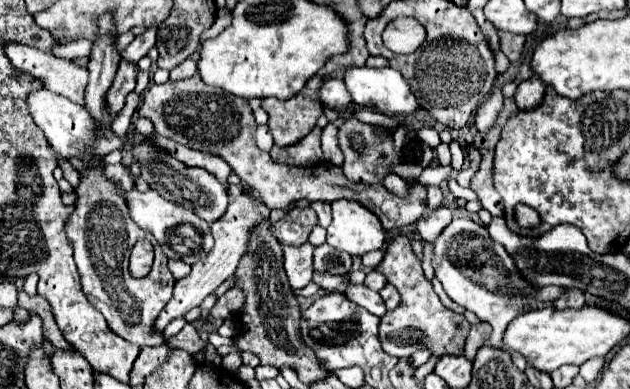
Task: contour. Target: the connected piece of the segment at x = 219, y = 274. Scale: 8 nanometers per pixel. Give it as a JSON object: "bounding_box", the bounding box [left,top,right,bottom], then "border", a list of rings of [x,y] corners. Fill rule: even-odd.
{"bounding_box":[156,194,270,332],"border":[[[240,194],[238,198],[234,198],[228,204],[228,210],[224,212],[224,216],[220,220],[216,220],[212,224],[212,236],[214,236],[214,248],[208,252],[208,256],[196,264],[192,264],[192,272],[178,280],[174,286],[174,296],[172,300],[164,306],[164,312],[160,312],[160,316],[156,318],[156,328],[160,328],[160,332],[176,318],[182,318],[188,310],[196,308],[202,304],[202,300],[212,294],[224,280],[228,280],[238,266],[238,260],[242,258],[242,254],[246,252],[246,244],[248,244],[248,236],[250,232],[256,228],[256,224],[260,224],[264,218],[270,216],[270,210],[258,200],[252,198],[248,194]]]}

